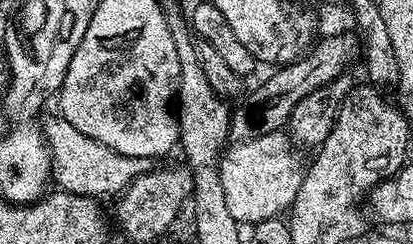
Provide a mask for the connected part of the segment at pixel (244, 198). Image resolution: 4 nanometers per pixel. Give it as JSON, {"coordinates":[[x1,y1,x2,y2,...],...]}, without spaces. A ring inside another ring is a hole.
{"coordinates":[[279,131,252,137,235,144,230,154,221,158,218,166,223,181,224,200,232,219,239,223,257,223,270,217,282,217,300,191,303,162,298,162,295,146,285,132]]}

